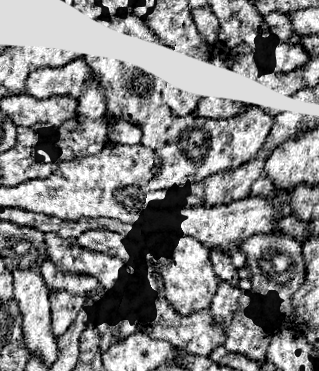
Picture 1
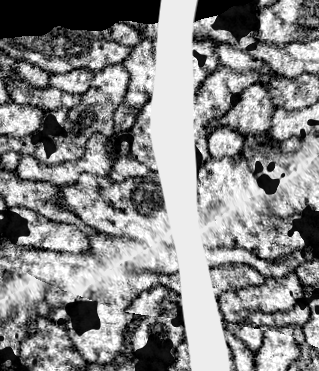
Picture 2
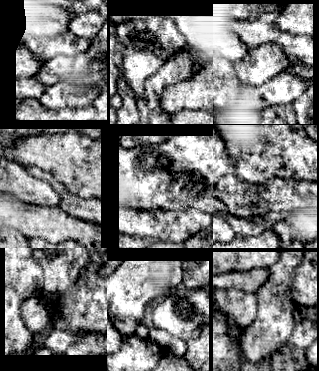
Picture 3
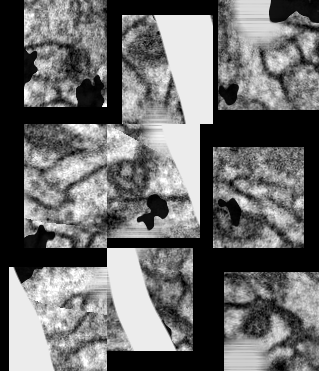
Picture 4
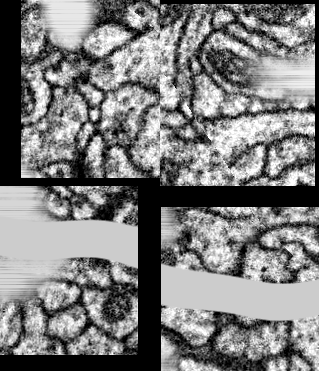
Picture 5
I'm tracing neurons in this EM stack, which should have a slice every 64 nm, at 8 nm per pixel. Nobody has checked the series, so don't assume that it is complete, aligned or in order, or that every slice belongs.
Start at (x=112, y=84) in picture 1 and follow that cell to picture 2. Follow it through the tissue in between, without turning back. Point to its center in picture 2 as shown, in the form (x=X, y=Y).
(x=222, y=89)

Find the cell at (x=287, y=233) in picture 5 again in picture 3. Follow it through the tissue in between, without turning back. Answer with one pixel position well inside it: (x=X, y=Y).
(x=6, y=242)

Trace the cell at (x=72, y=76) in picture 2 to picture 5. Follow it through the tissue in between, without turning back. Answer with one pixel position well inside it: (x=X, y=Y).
(x=223, y=17)

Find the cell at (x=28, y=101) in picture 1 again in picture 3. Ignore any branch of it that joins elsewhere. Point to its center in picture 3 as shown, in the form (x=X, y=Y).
(x=283, y=88)

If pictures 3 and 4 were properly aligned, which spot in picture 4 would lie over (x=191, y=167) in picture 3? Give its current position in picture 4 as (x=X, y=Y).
(x=120, y=156)

